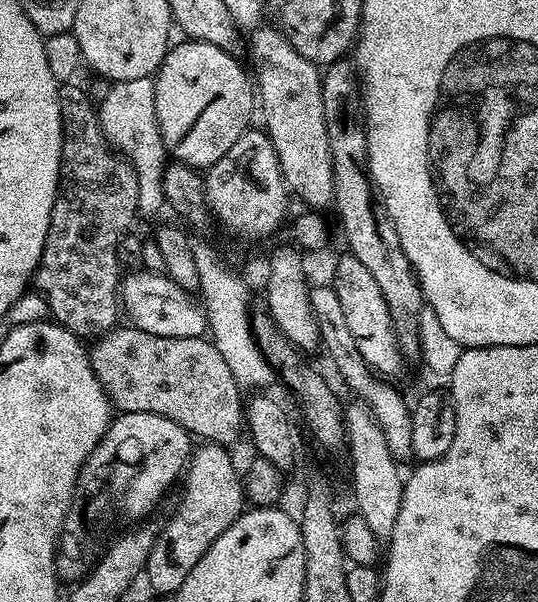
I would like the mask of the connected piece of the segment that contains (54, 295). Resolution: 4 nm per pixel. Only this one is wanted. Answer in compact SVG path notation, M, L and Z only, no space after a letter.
M77 83L66 84L61 89L61 131L61 183L57 186L43 255L32 284L49 305L52 320L66 325L82 339L96 339L118 328L117 316L123 313L120 294L123 266L117 258L117 248L126 233L134 228L133 220L138 220L140 179L133 162L106 137L98 117L98 106Z

